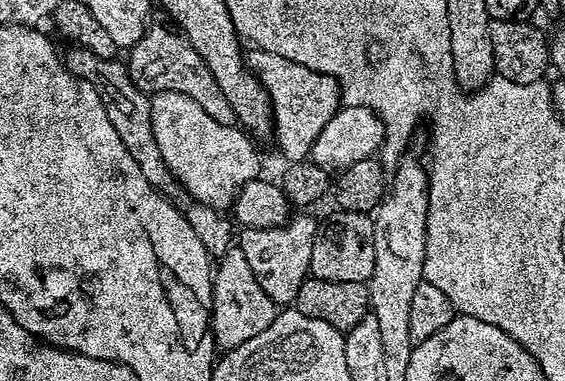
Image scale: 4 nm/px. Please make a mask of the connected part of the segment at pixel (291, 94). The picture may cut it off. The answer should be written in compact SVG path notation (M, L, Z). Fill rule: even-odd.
M251 49L246 52L245 58L247 66L259 78L271 98L273 140L279 146L280 153L287 163L304 162L310 156L321 129L341 108L341 84L331 75L305 69L305 65L277 57L277 53Z

